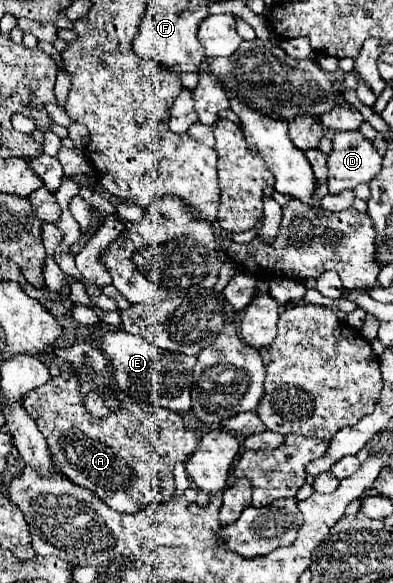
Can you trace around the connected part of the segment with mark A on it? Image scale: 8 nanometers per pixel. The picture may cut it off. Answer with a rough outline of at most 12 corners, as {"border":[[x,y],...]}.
{"border":[[61,372],[23,398],[55,472],[117,512],[175,494],[197,434],[171,410],[87,412]]}

